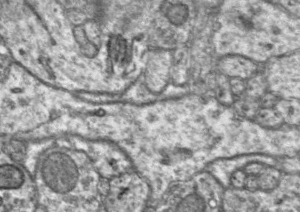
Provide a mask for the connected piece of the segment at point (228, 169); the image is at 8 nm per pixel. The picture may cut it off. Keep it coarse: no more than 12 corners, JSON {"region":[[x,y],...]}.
{"region":[[256,153],[217,159],[204,170],[226,190],[231,176],[255,162],[271,167],[278,158]]}

